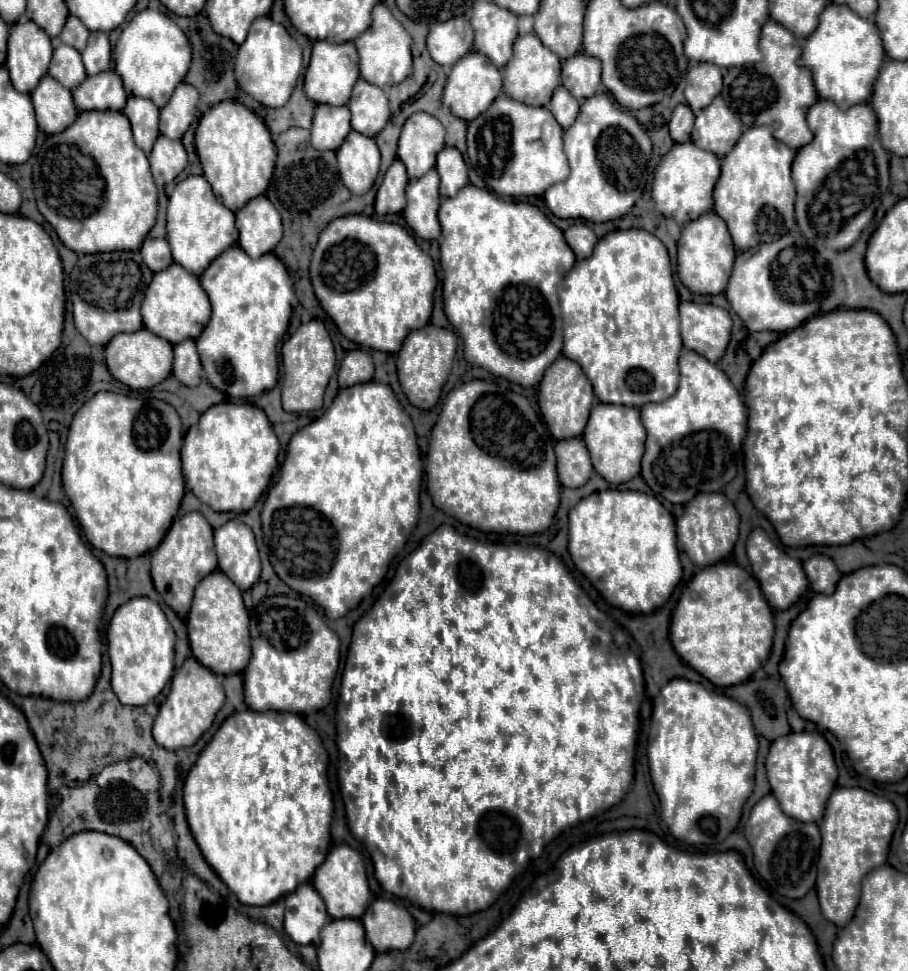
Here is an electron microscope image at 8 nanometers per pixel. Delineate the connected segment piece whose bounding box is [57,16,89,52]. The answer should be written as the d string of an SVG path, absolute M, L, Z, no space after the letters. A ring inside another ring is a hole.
M69 16L65 22L65 28L61 30L61 34L57 38L59 38L59 42L73 46L75 50L81 52L87 44L87 36L89 36L89 30L81 24L81 20L77 20L75 16Z

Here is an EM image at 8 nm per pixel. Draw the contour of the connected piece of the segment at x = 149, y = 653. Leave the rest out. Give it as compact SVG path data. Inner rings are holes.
M145 596L131 598L119 606L105 630L107 652L111 660L111 688L121 704L145 706L153 700L173 676L175 632L161 606Z

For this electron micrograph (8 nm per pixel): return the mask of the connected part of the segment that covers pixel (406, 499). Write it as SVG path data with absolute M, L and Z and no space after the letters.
M365 382L365 384L355 384L351 388L339 390L339 394L335 396L333 404L327 408L327 412L313 420L311 424L307 424L305 428L297 430L289 444L287 444L287 454L279 472L279 480L275 482L275 486L269 490L267 500L263 504L263 512L261 512L261 522L263 522L263 538L265 544L269 548L269 560L277 572L277 576L295 592L309 596L311 600L315 600L323 610L325 616L335 620L345 616L351 608L355 608L367 594L371 594L371 590L381 582L381 578L387 574L389 562L391 558L405 546L411 530L417 524L417 516L419 516L419 488L421 488L421 456L419 456L419 448L417 448L417 436L413 430L413 422L407 416L407 412L401 408L399 400L395 398L391 386L381 384L381 382Z

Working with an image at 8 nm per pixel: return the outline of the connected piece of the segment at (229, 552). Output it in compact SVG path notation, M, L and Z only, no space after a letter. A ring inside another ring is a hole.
M229 520L215 530L215 550L219 570L225 572L239 590L249 590L259 574L261 560L251 528L239 520Z

